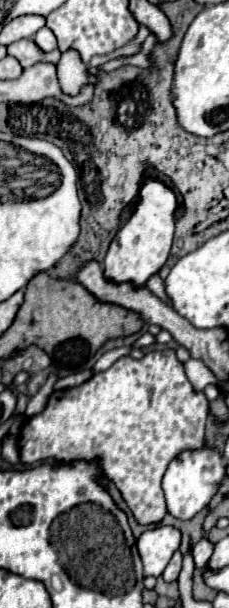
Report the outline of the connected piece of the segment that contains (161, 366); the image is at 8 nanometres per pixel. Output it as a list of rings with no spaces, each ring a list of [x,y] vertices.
[[[153,350],[141,360],[119,358],[109,370],[91,376],[81,386],[55,392],[45,410],[27,418],[19,434],[19,452],[23,464],[41,460],[75,460],[75,458],[101,458],[105,476],[121,490],[123,500],[131,508],[139,524],[157,524],[167,514],[161,478],[167,464],[187,448],[201,448],[205,442],[205,424],[209,414],[209,400],[197,392],[185,376],[183,364],[177,360],[175,350]]]

